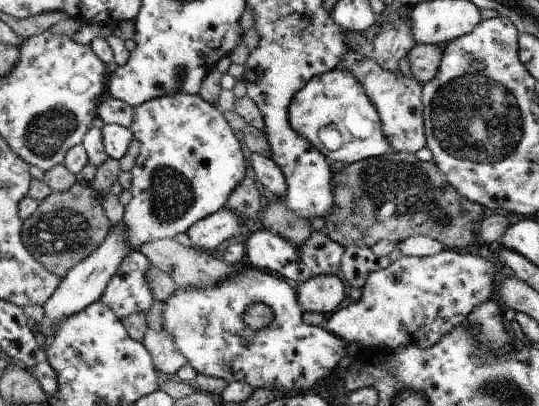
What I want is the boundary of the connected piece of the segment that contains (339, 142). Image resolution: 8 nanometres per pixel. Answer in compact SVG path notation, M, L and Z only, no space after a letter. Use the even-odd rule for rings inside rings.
M340 68L319 74L312 81L308 82L303 89L295 94L294 100L290 104L291 125L298 134L304 135L316 150L323 151L327 155L329 163L343 162L352 164L368 158L376 158L383 154L392 152L392 146L382 134L382 125L379 114L370 98L364 94L362 84L352 72L346 72Z

